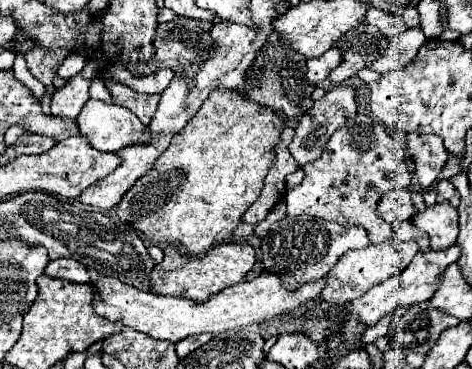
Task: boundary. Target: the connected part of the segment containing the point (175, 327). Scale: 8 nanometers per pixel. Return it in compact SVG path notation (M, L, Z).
M263 271L259 277L251 281L243 281L223 289L221 293L215 293L205 303L195 303L183 297L163 297L149 291L139 291L115 277L99 277L95 283L91 283L91 287L95 289L91 305L95 313L107 321L121 321L123 325L147 333L153 339L167 339L177 343L189 335L199 335L199 333L217 335L235 327L263 323L277 315L283 315L285 311L293 311L299 305L317 299L325 287L325 279L327 277L313 279L309 283L299 285L295 291L291 291L289 287L283 285L279 275Z

